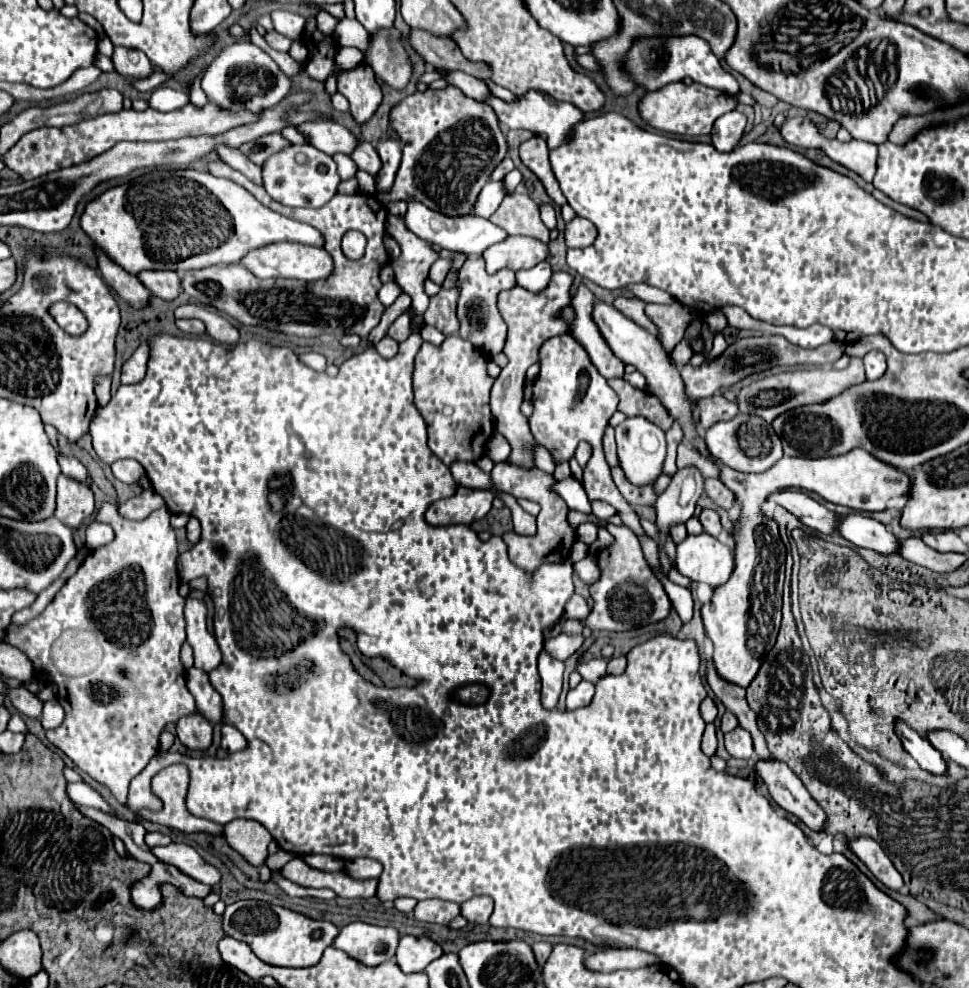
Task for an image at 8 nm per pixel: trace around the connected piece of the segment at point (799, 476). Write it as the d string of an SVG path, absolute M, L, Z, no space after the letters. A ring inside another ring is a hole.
M861 447L837 457L783 457L781 461L777 461L777 465L757 475L733 471L723 463L721 469L721 481L737 495L743 511L733 533L735 569L731 573L731 579L715 589L711 603L703 605L701 615L705 633L713 641L713 663L719 677L747 689L759 673L765 655L773 649L781 625L785 545L779 537L777 523L763 517L761 513L765 497L781 491L783 487L797 487L813 491L831 503L845 505L855 511L885 511L887 501L893 497L907 497L913 483L909 473L873 457Z

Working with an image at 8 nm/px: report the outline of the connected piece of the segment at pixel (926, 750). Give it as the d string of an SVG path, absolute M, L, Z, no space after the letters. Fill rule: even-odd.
M897 719L897 737L901 737L903 749L927 771L943 775L945 773L945 761L941 757L941 753L937 749L933 749L933 745L929 745L929 741L919 735L915 729L911 729L905 721Z

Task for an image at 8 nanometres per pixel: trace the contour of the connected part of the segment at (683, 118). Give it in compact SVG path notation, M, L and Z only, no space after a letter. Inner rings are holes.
M669 83L655 93L647 93L639 103L639 113L641 113L643 121L647 121L651 127L655 127L659 131L699 137L699 135L709 135L715 119L727 111L733 111L737 107L737 103L739 101L735 95L705 87L701 83L691 83L691 85Z

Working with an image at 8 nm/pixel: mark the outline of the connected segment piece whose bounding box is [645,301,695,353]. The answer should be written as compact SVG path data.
M649 303L645 307L645 315L655 323L659 335L657 339L661 341L663 349L671 353L679 341L683 341L687 327L693 323L695 313L693 309L685 309L681 303L673 305L653 305Z

